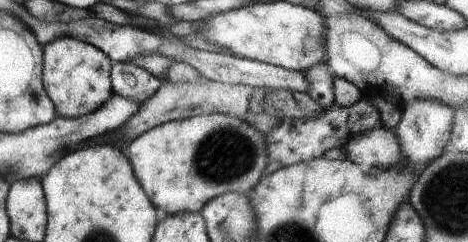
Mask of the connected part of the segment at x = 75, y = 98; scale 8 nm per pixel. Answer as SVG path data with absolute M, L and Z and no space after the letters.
M59 37L42 46L42 80L56 112L63 117L81 117L99 109L113 95L111 69L114 61L94 45L83 43L75 37Z

